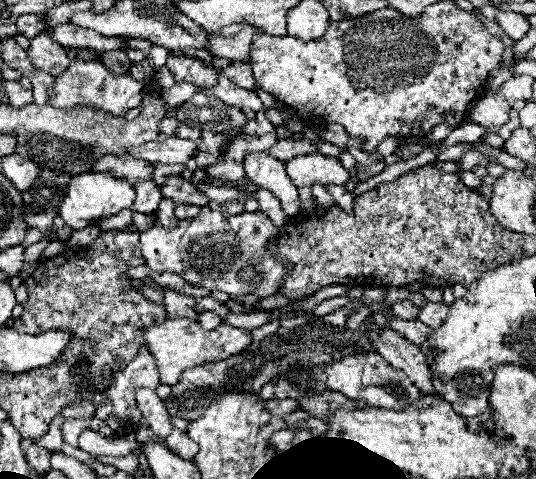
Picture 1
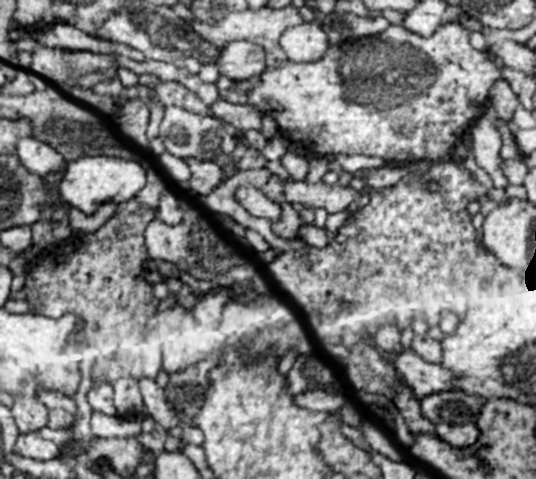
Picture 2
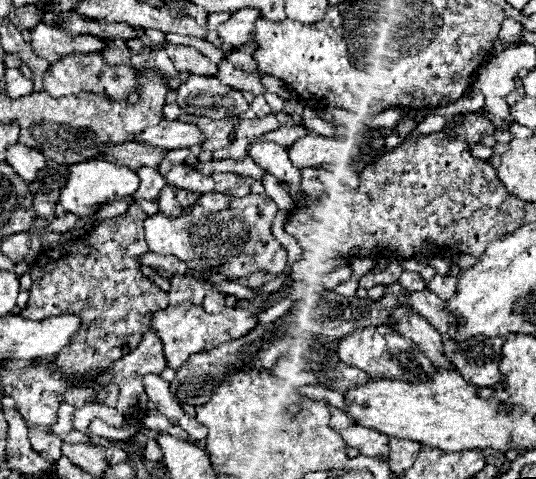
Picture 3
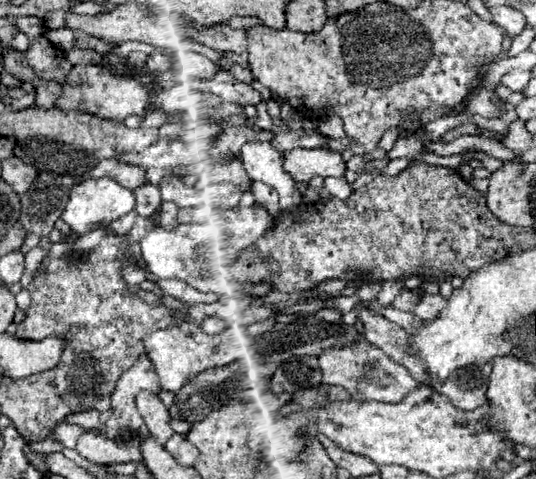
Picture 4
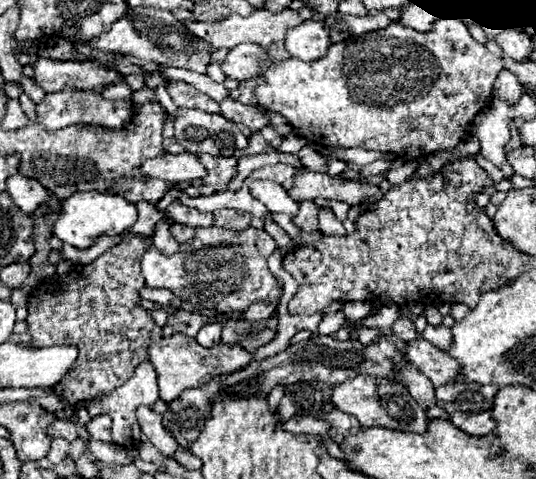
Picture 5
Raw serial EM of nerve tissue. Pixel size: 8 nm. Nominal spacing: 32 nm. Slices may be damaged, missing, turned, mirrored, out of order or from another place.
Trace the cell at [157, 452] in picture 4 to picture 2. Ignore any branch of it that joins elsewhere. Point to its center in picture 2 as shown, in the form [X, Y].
[176, 478]

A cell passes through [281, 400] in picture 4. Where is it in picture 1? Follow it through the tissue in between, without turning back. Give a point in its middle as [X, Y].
[279, 408]

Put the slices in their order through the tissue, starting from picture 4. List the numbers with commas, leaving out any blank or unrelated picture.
4, 1, 3, 5, 2

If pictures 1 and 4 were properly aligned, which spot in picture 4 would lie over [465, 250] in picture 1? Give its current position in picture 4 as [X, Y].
[464, 245]

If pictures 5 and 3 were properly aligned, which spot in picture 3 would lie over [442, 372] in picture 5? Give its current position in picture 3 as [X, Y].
[451, 325]

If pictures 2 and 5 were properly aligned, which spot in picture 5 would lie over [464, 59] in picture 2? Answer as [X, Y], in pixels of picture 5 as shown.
[467, 54]

